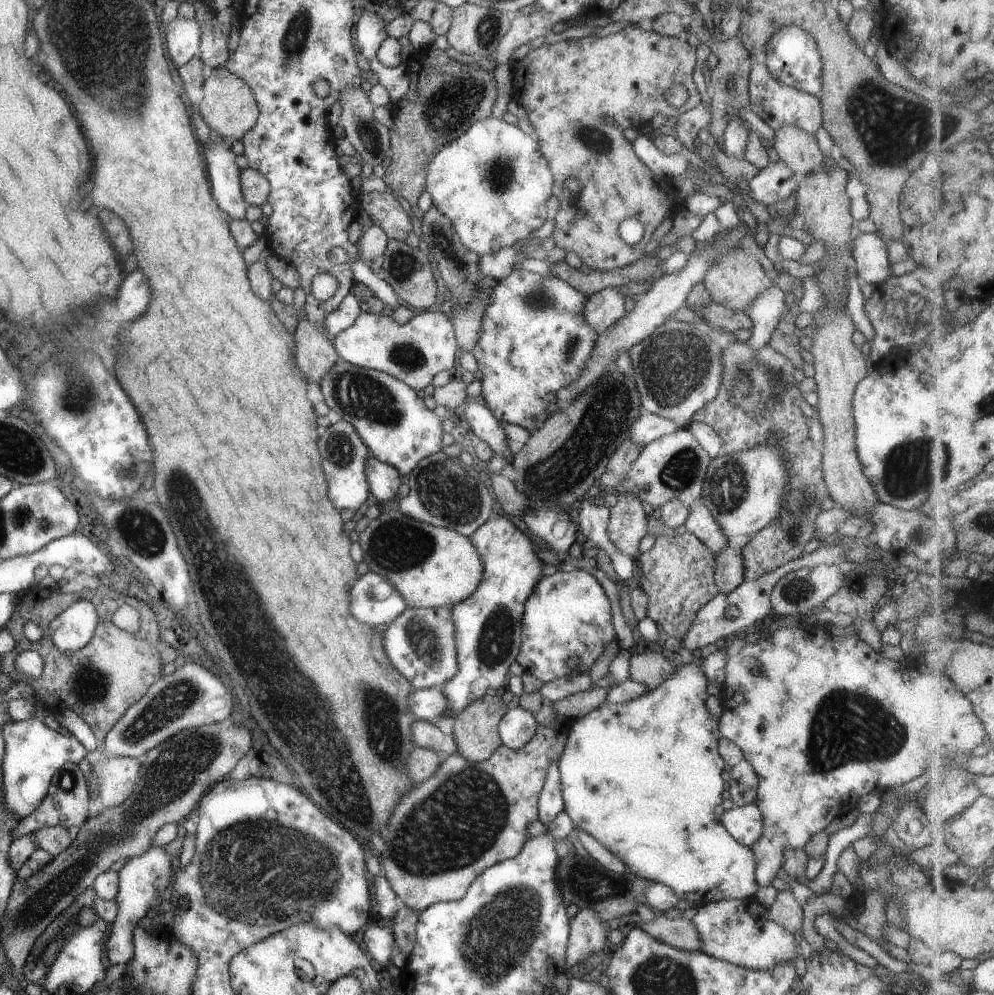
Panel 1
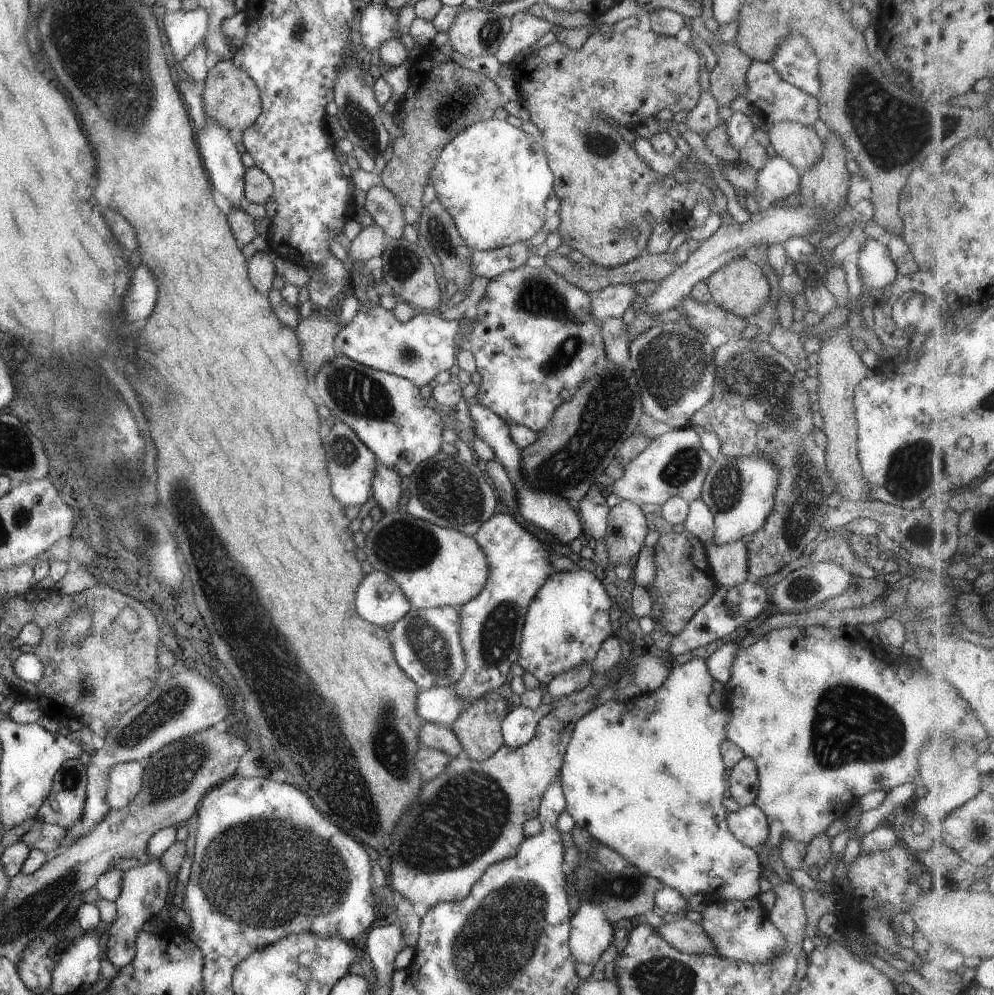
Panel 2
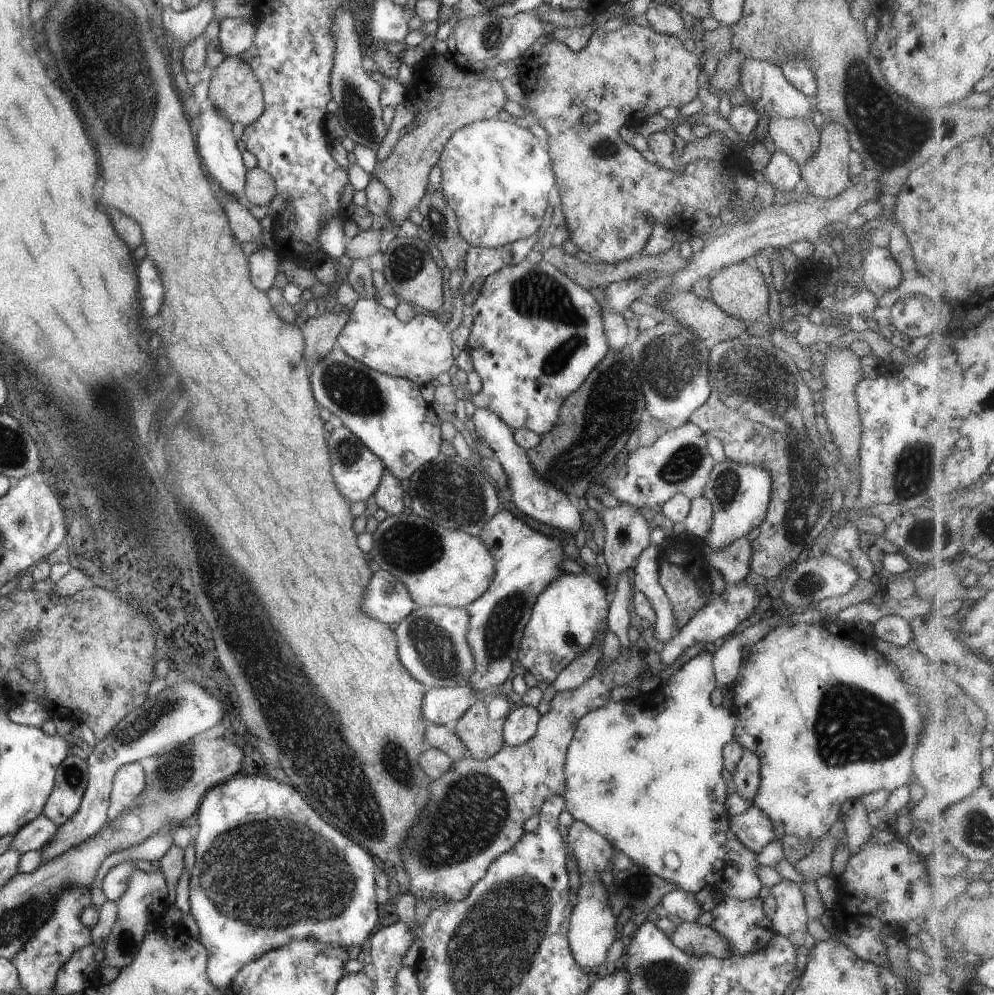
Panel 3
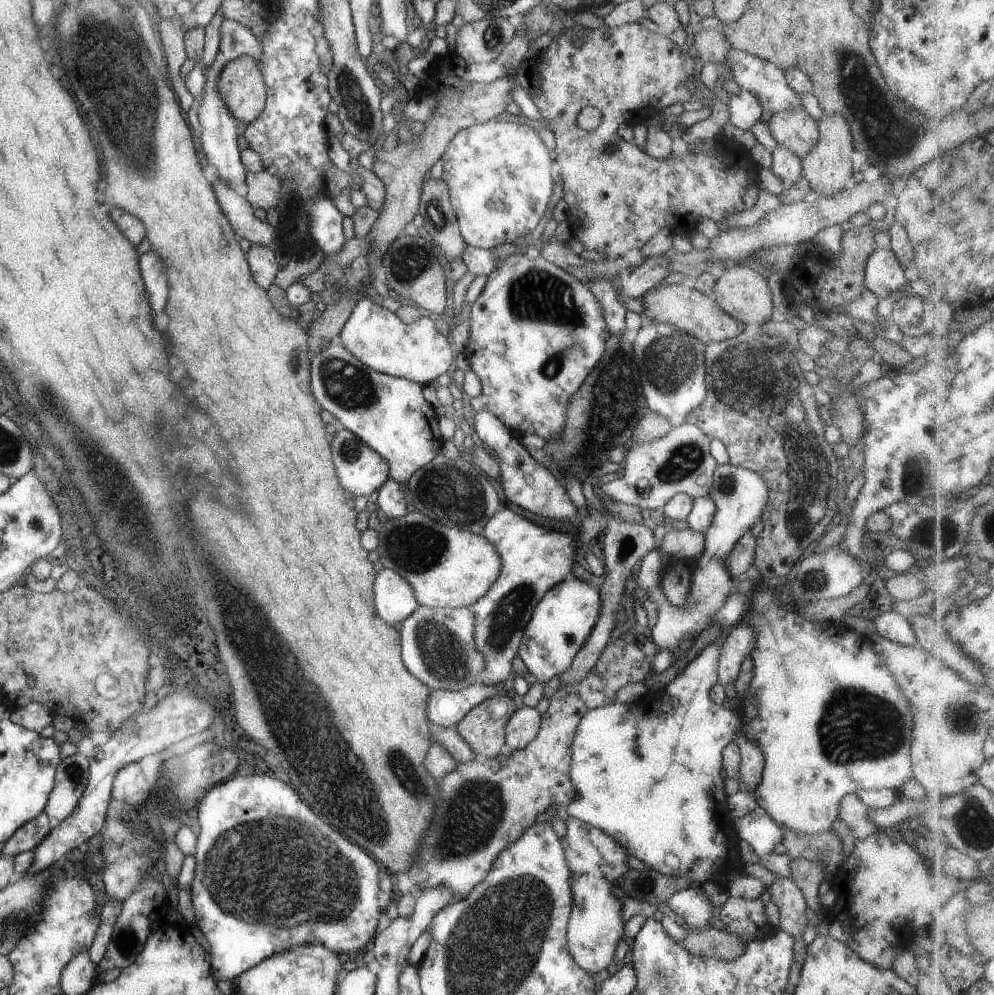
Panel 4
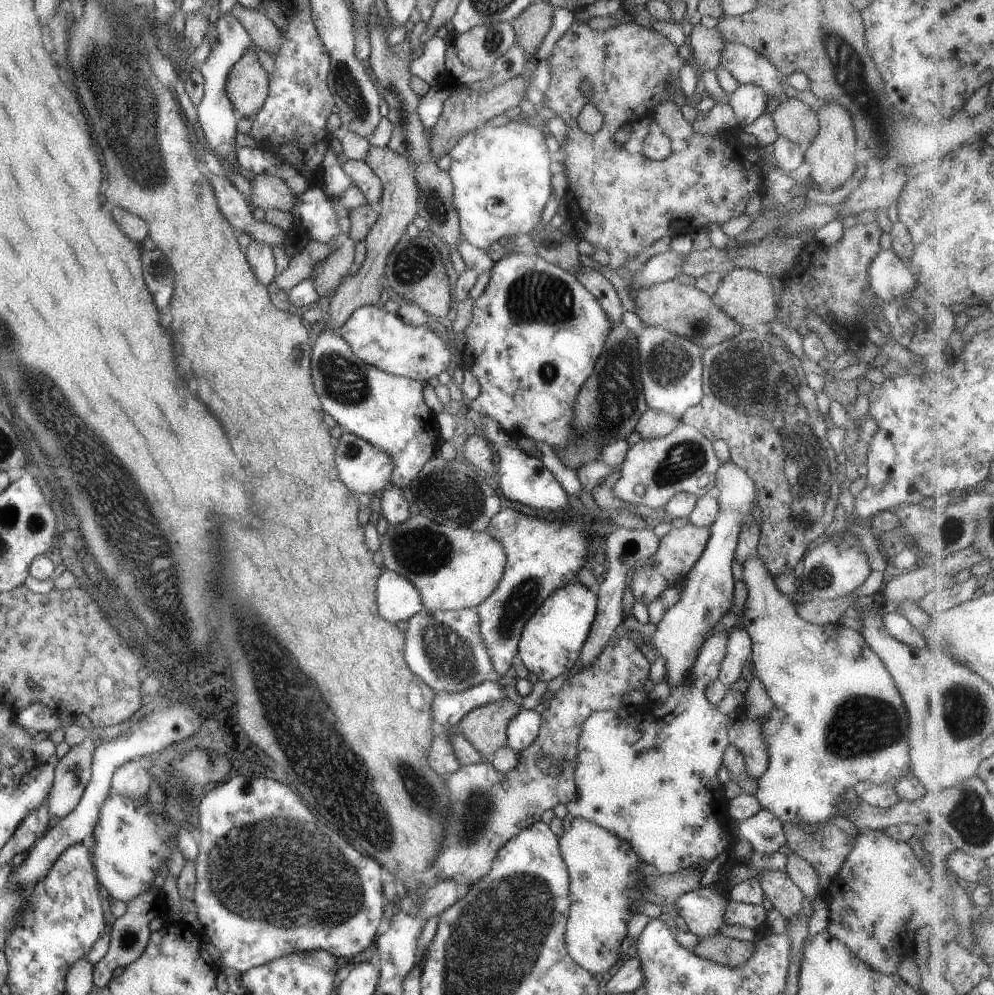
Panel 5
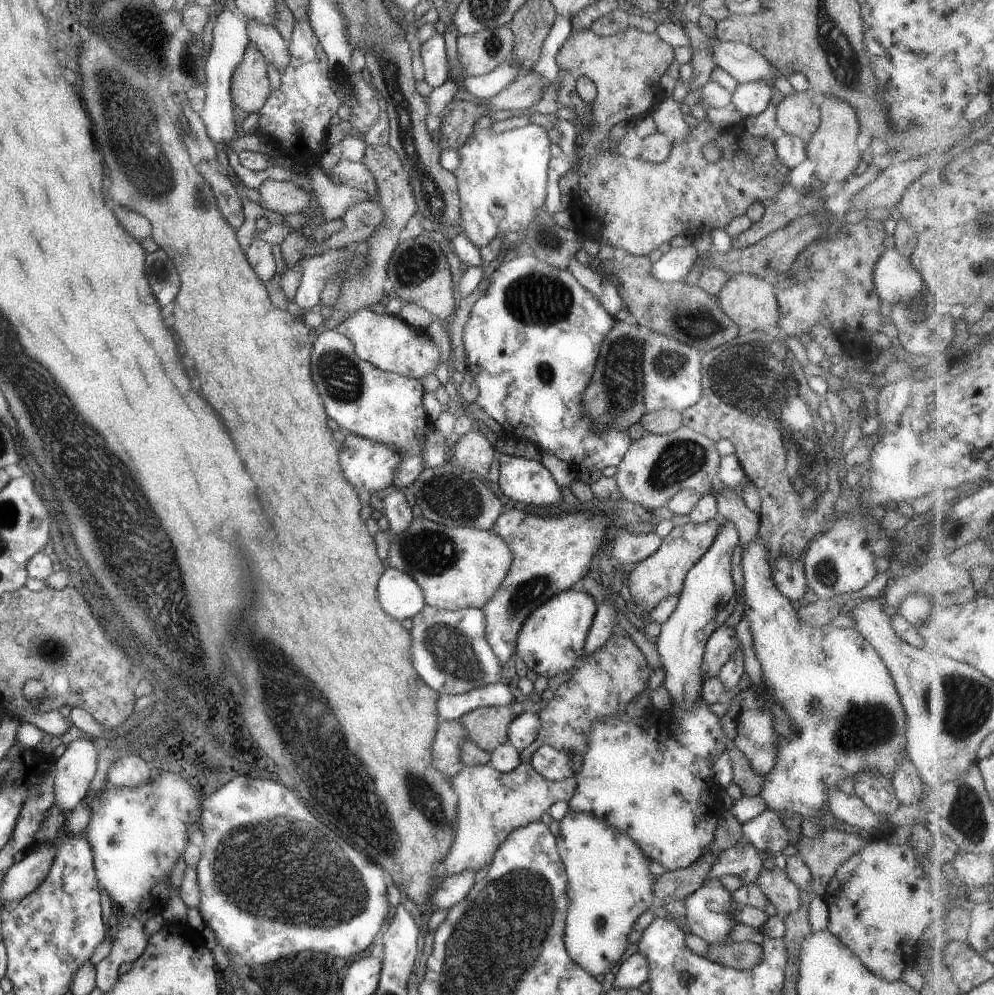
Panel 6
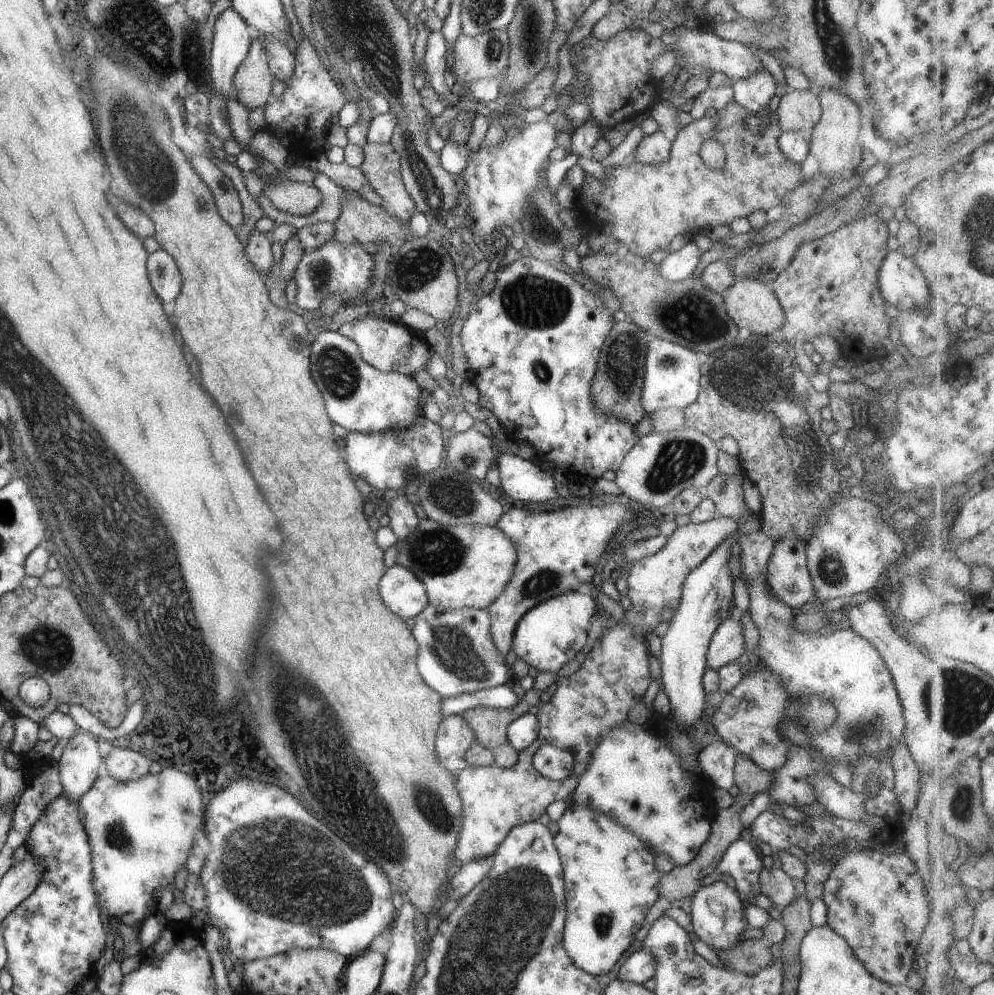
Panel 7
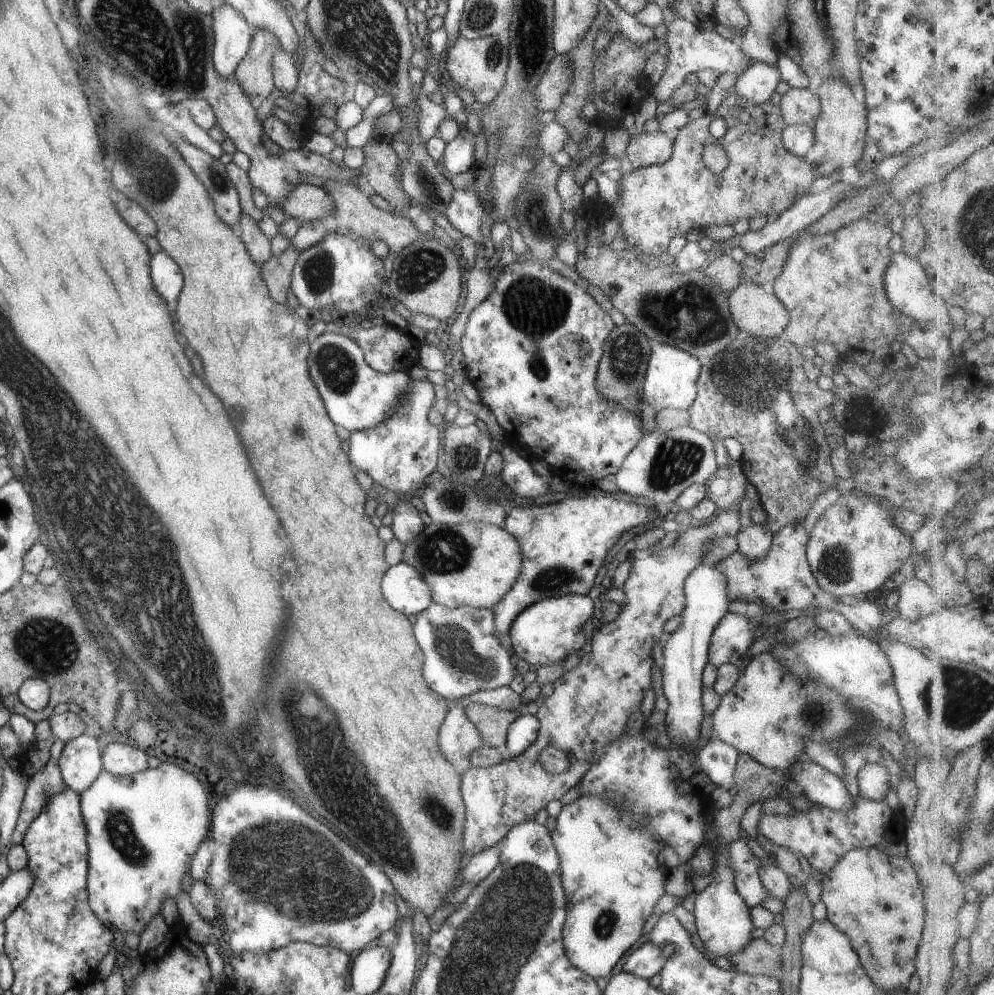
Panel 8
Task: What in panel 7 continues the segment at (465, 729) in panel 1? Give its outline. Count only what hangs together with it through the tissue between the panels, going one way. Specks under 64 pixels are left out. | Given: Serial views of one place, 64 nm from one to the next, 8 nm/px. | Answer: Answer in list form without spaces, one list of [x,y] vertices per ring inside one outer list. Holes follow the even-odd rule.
[[[531,687],[524,690],[520,699],[509,708],[496,709],[493,707],[473,707],[464,710],[463,720],[474,732],[477,744],[491,750],[497,750],[507,744],[506,728],[515,718],[527,713],[532,705],[539,702],[538,690]]]

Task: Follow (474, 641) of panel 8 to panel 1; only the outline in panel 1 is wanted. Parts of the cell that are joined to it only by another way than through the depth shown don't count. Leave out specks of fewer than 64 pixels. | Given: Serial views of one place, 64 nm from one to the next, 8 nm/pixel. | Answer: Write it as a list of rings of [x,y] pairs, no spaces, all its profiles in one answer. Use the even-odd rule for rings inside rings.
[[[446,607],[434,609],[405,608],[381,633],[381,648],[395,672],[405,678],[411,688],[423,689],[443,685],[455,674],[455,646],[451,612]]]

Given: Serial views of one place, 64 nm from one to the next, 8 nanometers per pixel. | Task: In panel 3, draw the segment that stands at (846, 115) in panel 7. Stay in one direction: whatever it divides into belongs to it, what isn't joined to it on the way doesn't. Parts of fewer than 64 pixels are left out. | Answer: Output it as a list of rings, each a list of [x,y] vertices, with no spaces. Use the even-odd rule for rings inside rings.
[[[824,123],[819,129],[820,139],[817,152],[812,154],[803,167],[803,182],[801,182],[805,192],[813,195],[815,198],[830,199],[847,188],[849,176],[849,150],[852,148],[848,143],[848,134],[844,126],[839,123]]]

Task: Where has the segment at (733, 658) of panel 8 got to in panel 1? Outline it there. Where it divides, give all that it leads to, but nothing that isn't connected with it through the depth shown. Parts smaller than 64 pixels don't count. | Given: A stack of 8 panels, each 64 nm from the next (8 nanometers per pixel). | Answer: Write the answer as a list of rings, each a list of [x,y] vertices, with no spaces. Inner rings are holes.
[[[700,661],[689,662],[689,664],[683,664],[679,666],[679,668],[675,668],[675,672],[667,678],[662,684],[659,684],[656,688],[649,689],[644,694],[637,696],[637,698],[633,698],[632,700],[628,700],[622,703],[608,703],[607,701],[601,703],[599,706],[596,706],[593,710],[590,710],[588,713],[585,713],[582,717],[571,721],[570,729],[568,737],[566,738],[562,753],[557,756],[558,763],[558,773],[560,776],[560,785],[562,790],[562,799],[564,802],[563,811],[567,813],[567,816],[571,818],[571,820],[575,824],[575,828],[583,830],[597,840],[599,844],[604,846],[609,852],[611,852],[614,856],[616,856],[621,862],[624,864],[624,870],[627,873],[634,874],[635,877],[639,877],[653,883],[661,883],[665,886],[671,888],[671,890],[675,891],[677,895],[677,900],[685,900],[689,903],[695,904],[698,908],[700,905],[718,902],[723,899],[747,899],[753,897],[755,894],[755,890],[757,890],[758,886],[755,882],[755,878],[753,878],[753,868],[755,868],[755,862],[753,862],[753,854],[751,854],[751,848],[745,847],[744,845],[739,844],[739,842],[735,842],[733,838],[727,834],[725,828],[721,825],[720,819],[721,814],[723,814],[724,810],[720,806],[722,803],[721,800],[721,792],[726,787],[726,765],[723,763],[721,756],[719,756],[717,751],[717,742],[719,741],[720,734],[717,728],[717,720],[718,716],[709,716],[707,714],[707,708],[705,708],[704,701],[708,698],[709,693],[711,692],[709,685],[707,684],[707,680],[705,680],[705,676],[703,676],[703,672],[701,672]]]

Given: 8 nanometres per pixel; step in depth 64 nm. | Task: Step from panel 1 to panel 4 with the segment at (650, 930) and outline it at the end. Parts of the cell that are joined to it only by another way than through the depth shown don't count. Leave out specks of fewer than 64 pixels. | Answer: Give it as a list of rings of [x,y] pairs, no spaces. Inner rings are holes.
[[[687,928],[687,937],[679,944],[689,954],[711,957],[720,961],[734,961],[746,948],[744,942],[727,931],[707,928],[705,930]]]

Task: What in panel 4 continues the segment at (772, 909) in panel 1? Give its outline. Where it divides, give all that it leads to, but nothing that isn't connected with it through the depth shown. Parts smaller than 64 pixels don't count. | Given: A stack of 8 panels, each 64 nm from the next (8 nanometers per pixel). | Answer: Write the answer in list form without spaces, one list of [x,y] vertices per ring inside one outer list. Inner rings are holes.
[[[776,876],[773,882],[765,887],[765,891],[780,916],[777,930],[785,931],[793,938],[801,936],[806,925],[803,915],[806,902],[797,885],[789,877]]]

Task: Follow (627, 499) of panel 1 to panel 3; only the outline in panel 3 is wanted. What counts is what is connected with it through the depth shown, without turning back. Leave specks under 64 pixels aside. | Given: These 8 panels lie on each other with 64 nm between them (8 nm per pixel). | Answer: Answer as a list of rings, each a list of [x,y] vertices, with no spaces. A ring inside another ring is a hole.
[[[587,490],[584,499],[586,507],[594,510],[600,515],[600,519],[604,526],[602,555],[604,558],[604,570],[606,571],[606,574],[603,584],[605,594],[607,594],[607,598],[610,600],[613,598],[613,592],[616,591],[618,576],[621,573],[625,573],[625,570],[633,564],[633,560],[647,548],[647,545],[651,545],[648,539],[650,528],[647,527],[638,508],[632,507],[627,503],[619,503],[619,506],[607,508],[596,499],[595,494],[595,490]]]

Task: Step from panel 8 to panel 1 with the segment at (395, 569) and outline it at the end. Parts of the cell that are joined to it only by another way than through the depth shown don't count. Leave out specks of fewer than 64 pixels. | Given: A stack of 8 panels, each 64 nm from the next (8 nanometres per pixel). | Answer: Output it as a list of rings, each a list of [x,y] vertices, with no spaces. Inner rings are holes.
[[[368,571],[358,576],[349,590],[349,612],[362,624],[371,627],[388,624],[403,610],[405,602],[383,576]]]

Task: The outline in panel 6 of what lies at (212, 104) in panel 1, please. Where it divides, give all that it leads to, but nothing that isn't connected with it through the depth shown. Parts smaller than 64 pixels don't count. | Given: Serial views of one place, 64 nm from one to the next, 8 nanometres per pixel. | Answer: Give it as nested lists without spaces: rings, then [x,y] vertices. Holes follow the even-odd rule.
[[[253,42],[247,45],[241,62],[234,68],[230,93],[232,103],[248,114],[257,112],[270,93],[264,56]]]

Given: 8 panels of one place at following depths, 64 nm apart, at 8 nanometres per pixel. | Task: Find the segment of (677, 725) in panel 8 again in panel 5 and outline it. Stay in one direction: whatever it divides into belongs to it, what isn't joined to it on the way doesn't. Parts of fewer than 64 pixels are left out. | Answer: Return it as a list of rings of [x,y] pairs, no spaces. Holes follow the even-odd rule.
[[[733,461],[721,463],[715,471],[714,492],[718,502],[716,519],[710,524],[709,538],[699,558],[682,578],[679,600],[664,611],[652,634],[652,643],[657,654],[665,660],[665,682],[672,689],[679,687],[695,662],[703,636],[719,620],[728,615],[733,602],[733,578],[731,560],[734,557],[739,527],[749,517],[751,504],[756,503],[756,486]]]

